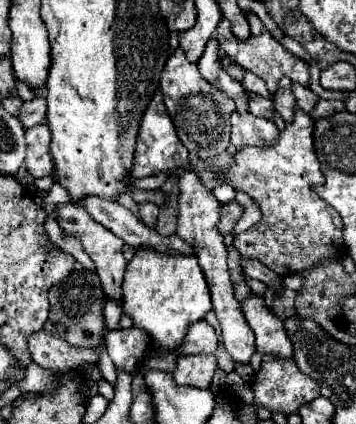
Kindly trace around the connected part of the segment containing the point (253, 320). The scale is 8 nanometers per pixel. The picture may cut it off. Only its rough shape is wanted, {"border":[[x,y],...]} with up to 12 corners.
{"border":[[252,295],[242,311],[262,355],[292,357],[282,319]]}

